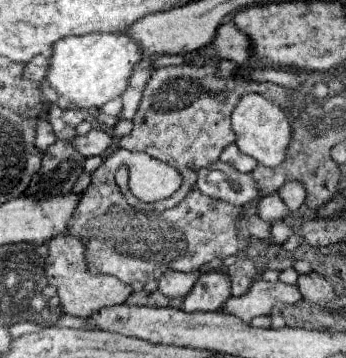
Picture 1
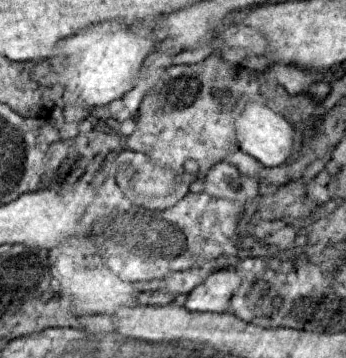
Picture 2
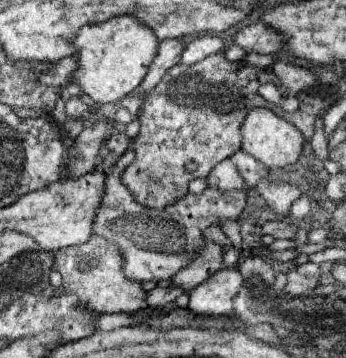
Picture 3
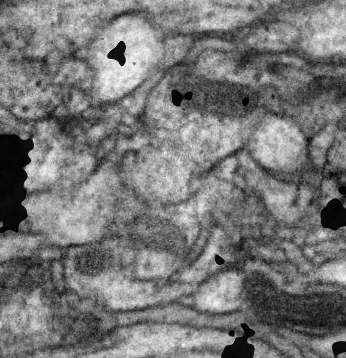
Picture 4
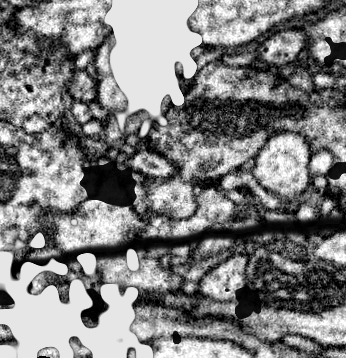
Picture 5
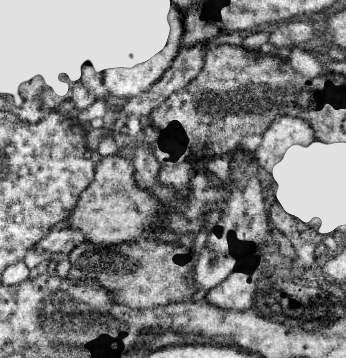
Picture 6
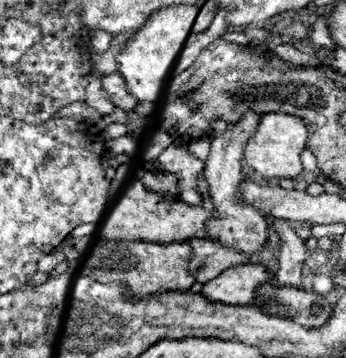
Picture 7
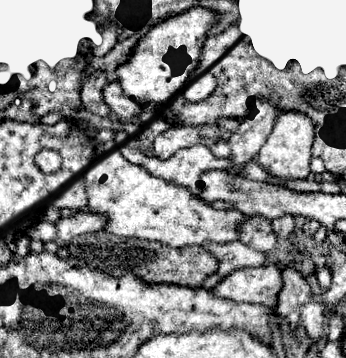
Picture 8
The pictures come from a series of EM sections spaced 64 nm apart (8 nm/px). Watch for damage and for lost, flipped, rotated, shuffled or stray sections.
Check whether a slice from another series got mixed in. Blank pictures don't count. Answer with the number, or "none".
none

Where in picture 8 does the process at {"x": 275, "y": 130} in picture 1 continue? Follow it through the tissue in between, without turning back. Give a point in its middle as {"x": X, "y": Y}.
{"x": 287, "y": 155}

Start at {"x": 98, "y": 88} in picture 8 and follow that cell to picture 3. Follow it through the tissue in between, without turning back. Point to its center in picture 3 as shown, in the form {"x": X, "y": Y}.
{"x": 74, "y": 109}

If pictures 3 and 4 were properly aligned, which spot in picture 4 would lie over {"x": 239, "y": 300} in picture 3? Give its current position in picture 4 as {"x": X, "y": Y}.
{"x": 239, "y": 300}

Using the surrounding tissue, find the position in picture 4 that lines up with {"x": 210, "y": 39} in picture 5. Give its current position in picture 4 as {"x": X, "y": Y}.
{"x": 209, "y": 25}

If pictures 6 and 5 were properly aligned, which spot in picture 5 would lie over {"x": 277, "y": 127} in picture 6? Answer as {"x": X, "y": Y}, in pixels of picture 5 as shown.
{"x": 278, "y": 145}

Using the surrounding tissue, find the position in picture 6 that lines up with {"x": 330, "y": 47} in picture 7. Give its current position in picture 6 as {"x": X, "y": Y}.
{"x": 345, "y": 53}

